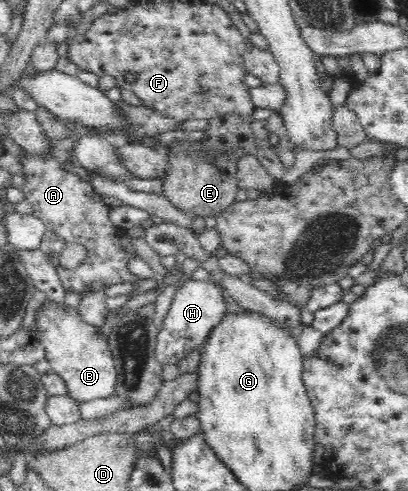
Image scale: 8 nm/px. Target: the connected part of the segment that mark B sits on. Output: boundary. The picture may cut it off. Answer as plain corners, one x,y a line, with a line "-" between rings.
47,300
37,309
36,326
37,338
43,344
46,359
51,364
50,372
59,375
65,386
67,386
68,396
75,401
93,401
111,397
115,394
117,387
117,370
115,370
115,360
109,349
108,338
99,336
99,327
85,323
79,316
79,310
67,307
65,303
57,304

